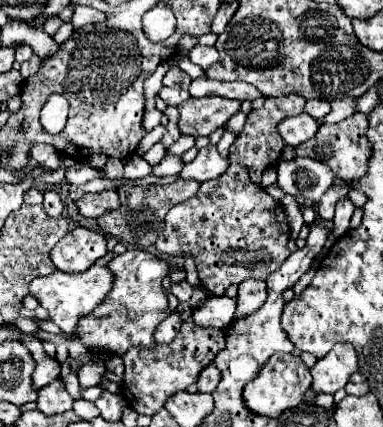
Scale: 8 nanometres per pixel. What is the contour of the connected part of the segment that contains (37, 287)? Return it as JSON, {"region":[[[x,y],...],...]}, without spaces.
{"region":[[[91,266],[85,272],[79,274],[67,274],[61,270],[55,270],[49,276],[43,278],[33,278],[29,284],[29,294],[37,298],[37,302],[49,312],[49,318],[65,332],[65,334],[75,334],[77,320],[85,314],[89,314],[95,306],[99,306],[105,298],[105,294],[111,290],[113,284],[113,274],[109,268],[101,266]]]}

